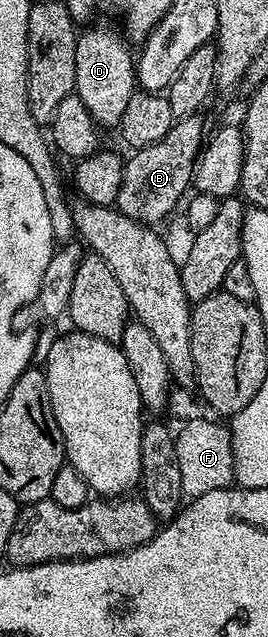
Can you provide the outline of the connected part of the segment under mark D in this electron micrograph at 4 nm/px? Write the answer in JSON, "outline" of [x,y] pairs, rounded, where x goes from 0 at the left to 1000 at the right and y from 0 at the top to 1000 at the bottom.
{"outline":[[[321,39],[287,55],[272,140],[295,151],[295,157],[325,163],[325,176],[340,176],[366,199],[437,201],[451,196],[459,176],[511,135],[504,85],[500,80],[481,80],[485,68],[448,46],[437,49],[407,41],[347,39]]]}

